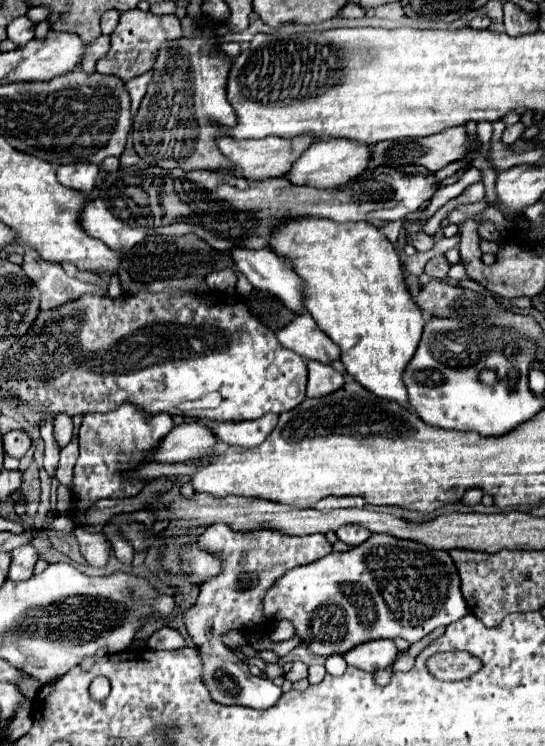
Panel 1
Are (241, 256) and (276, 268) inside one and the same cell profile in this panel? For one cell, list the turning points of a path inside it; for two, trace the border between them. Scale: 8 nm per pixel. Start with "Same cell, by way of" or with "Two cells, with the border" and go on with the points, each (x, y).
Same cell, by way of (255, 260)

